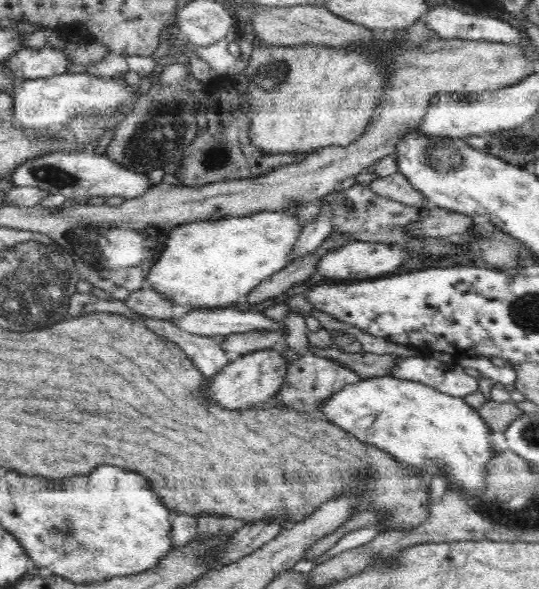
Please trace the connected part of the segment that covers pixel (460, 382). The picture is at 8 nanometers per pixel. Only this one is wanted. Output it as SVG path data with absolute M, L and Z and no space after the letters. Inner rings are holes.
M417 355L400 358L400 362L389 370L389 374L398 379L422 382L454 397L463 397L477 392L479 388L477 379L471 377L465 370L458 361L448 365L434 360L429 355L426 357Z

